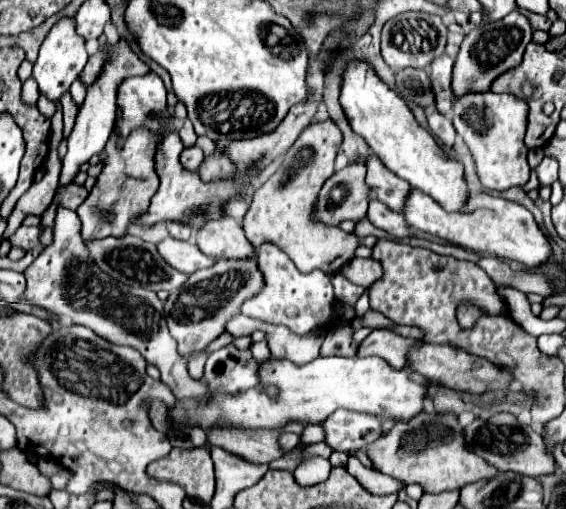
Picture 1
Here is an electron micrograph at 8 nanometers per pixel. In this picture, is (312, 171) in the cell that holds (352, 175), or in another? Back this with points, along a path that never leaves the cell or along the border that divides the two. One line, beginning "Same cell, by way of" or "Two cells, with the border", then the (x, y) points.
Two cells, with the border (335, 171), (329, 179), (326, 179), (324, 186), (321, 188), (319, 198), (317, 198), (315, 218), (327, 223), (329, 226), (338, 226)

